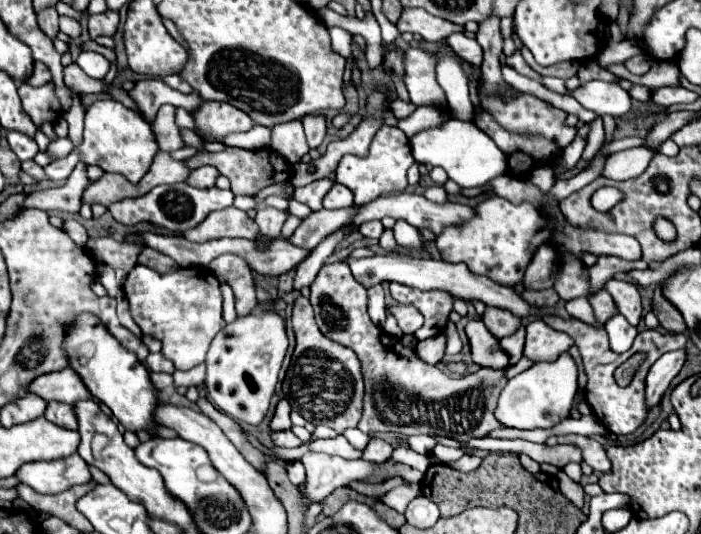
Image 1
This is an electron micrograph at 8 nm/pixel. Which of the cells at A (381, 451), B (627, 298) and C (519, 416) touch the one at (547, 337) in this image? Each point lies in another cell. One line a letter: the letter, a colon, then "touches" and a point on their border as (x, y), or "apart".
A: apart
B: apart
C: touches (551, 360)

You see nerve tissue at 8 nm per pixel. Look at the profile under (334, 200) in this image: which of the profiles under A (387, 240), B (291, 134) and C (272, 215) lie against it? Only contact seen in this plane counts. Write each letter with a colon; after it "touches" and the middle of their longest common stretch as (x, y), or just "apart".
A: apart
B: apart
C: apart

